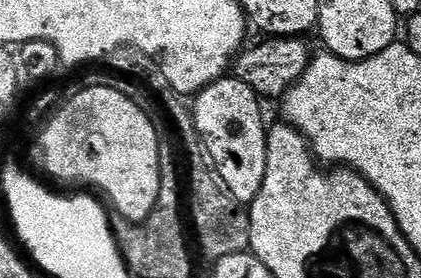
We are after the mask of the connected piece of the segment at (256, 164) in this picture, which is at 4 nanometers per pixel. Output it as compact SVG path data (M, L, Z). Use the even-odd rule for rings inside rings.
M234 75L218 77L216 81L200 89L193 97L197 131L217 167L217 171L221 171L221 179L225 179L225 187L229 187L229 191L233 191L233 199L244 203L254 201L257 191L261 191L261 183L265 183L268 126L263 125L263 109L259 104L261 104L261 98L253 91L253 87L249 87L249 83L245 83Z

